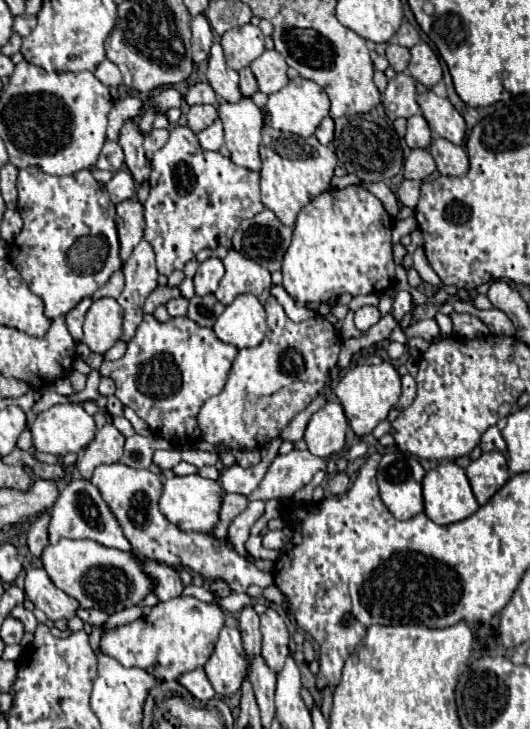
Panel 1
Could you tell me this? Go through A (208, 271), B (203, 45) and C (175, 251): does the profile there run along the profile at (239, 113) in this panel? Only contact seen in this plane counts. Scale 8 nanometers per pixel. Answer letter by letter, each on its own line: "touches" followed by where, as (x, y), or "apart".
A: apart
B: apart
C: touches (242, 167)

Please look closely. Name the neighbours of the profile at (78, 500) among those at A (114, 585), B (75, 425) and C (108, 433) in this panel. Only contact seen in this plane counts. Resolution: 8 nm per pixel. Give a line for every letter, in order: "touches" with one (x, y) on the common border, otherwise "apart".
A: touches (93, 541)
B: apart
C: touches (84, 478)

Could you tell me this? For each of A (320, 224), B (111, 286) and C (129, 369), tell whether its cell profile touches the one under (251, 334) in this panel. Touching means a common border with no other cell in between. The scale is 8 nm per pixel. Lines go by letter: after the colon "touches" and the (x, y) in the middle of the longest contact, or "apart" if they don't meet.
A: apart
B: apart
C: touches (223, 341)

